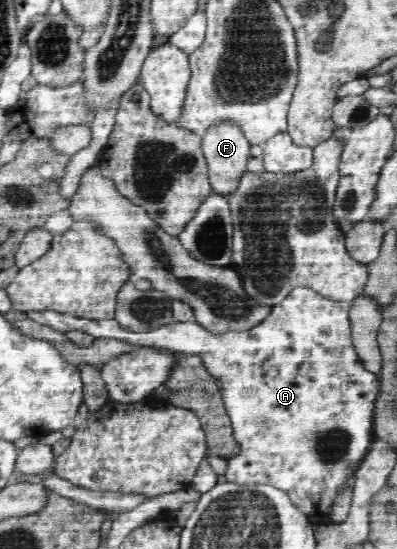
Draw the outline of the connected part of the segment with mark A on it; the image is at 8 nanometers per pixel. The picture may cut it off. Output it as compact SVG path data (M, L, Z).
M297 287L289 293L289 296L287 296L285 300L272 306L271 314L269 314L261 324L257 324L257 326L253 326L253 328L249 328L249 330L243 332L223 332L223 334L213 334L194 320L191 322L174 321L161 328L153 328L153 330L149 332L133 332L132 330L123 328L114 318L111 320L89 320L50 310L28 310L26 314L29 319L64 333L80 330L94 336L96 339L115 338L132 345L168 348L177 353L199 355L202 358L205 371L207 371L209 375L217 377L217 380L220 380L220 395L222 396L222 401L230 418L233 429L232 437L240 444L240 451L235 456L227 459L227 470L225 472L227 481L234 482L235 484L268 484L269 486L274 486L286 492L292 503L309 517L311 524L315 525L323 524L323 522L332 522L331 506L335 504L335 498L337 498L337 494L339 494L343 488L348 488L349 490L354 489L355 474L367 456L371 441L374 437L374 408L377 395L379 394L379 376L377 373L371 373L365 369L360 357L355 352L351 339L348 315L351 305L352 301L331 300L329 297L319 294L309 287Z

